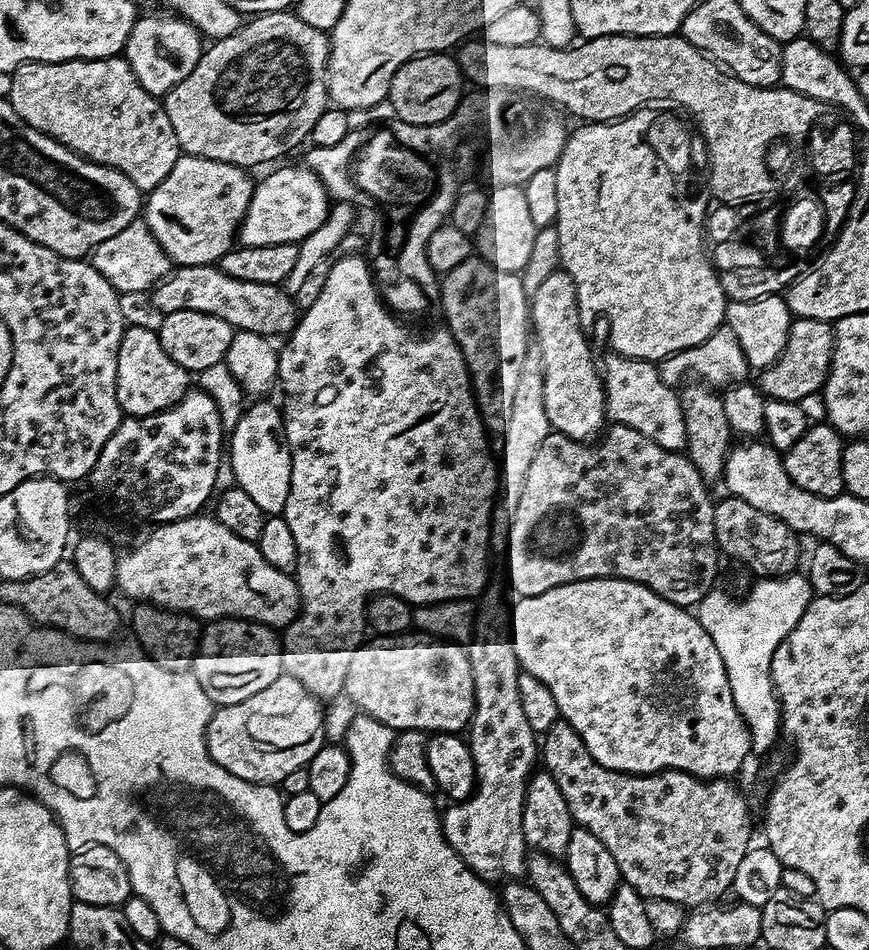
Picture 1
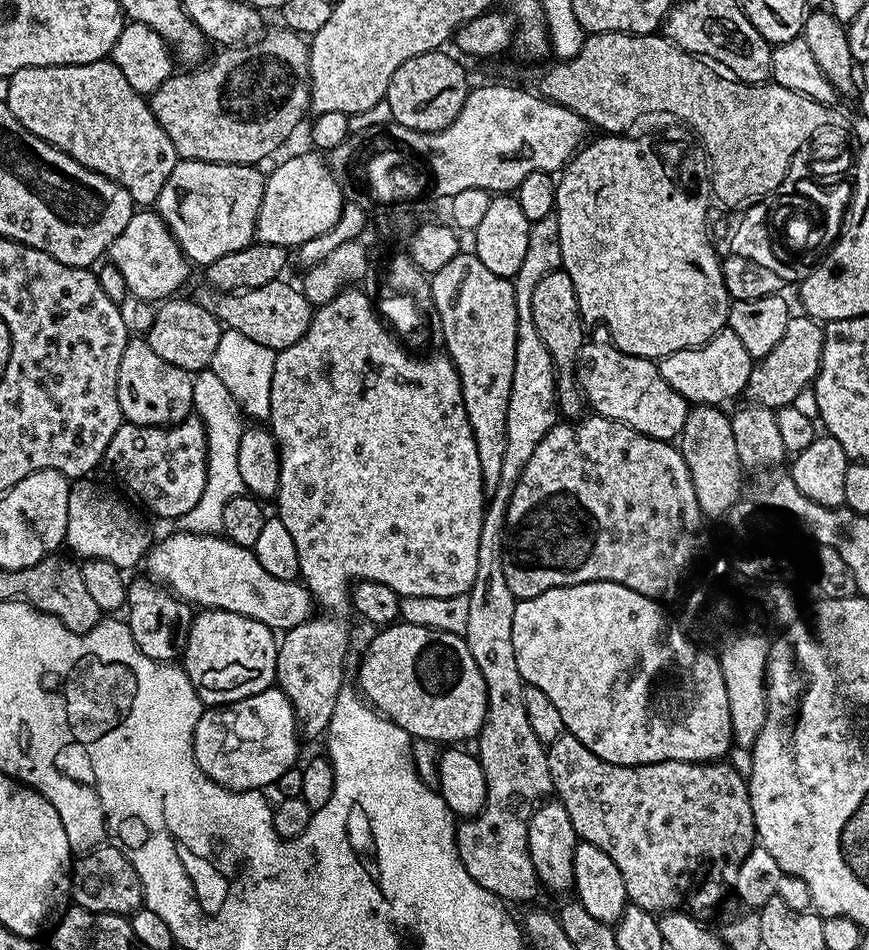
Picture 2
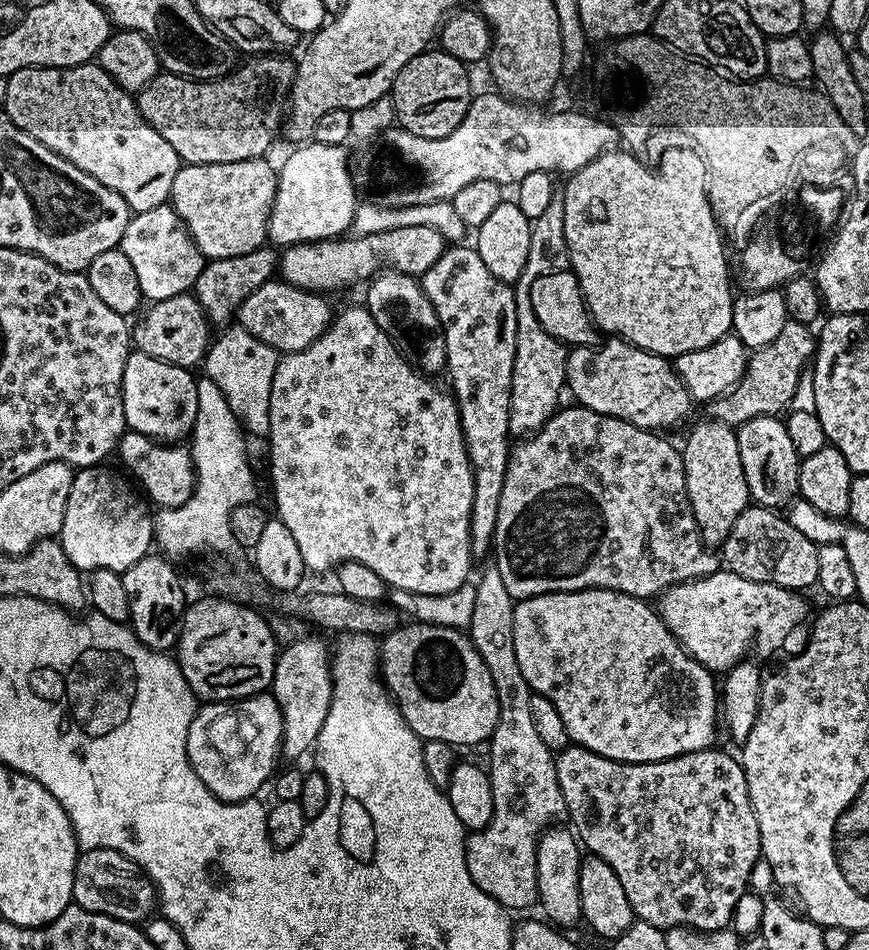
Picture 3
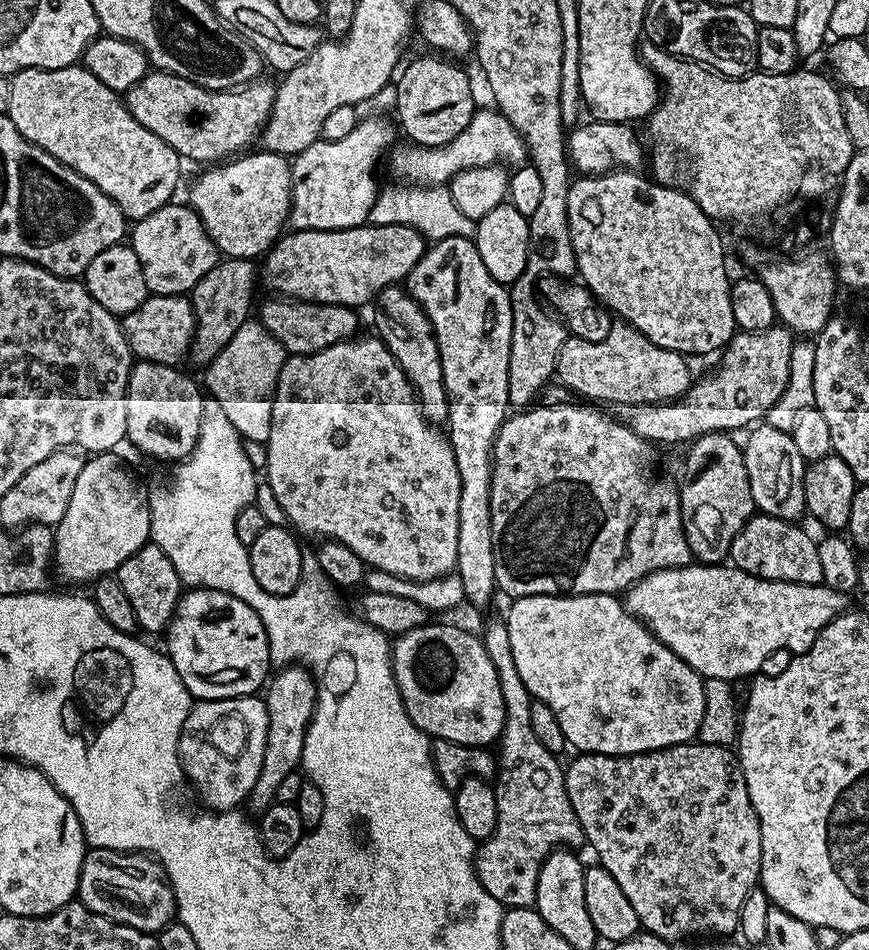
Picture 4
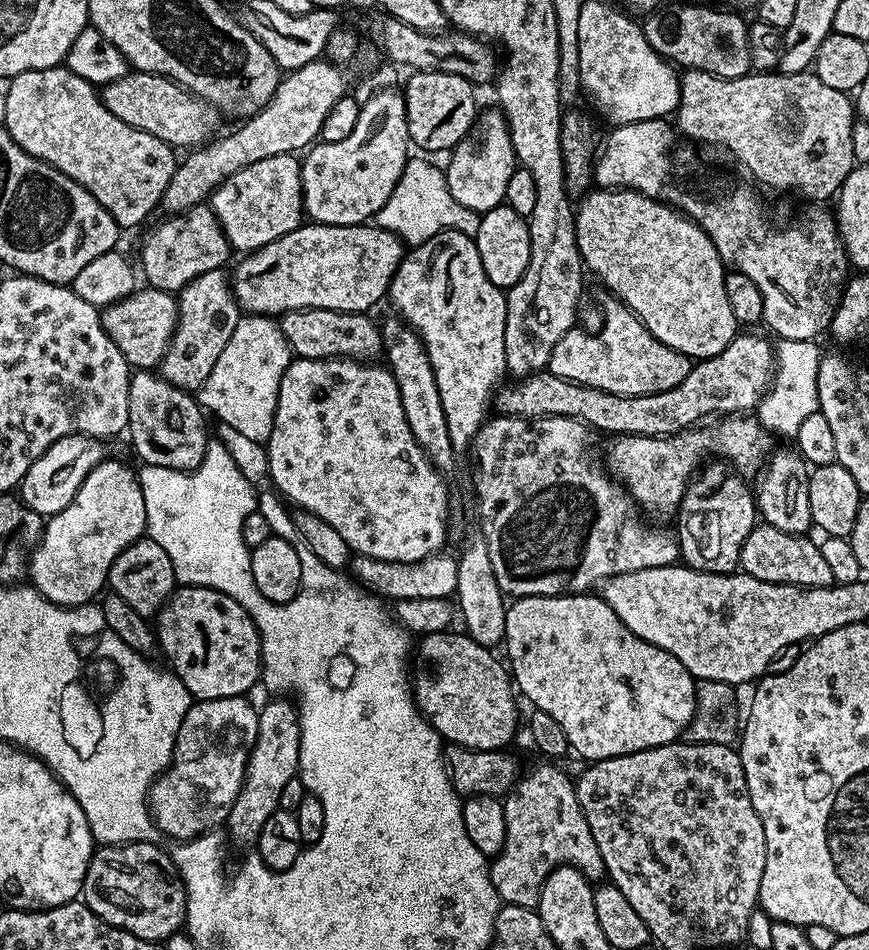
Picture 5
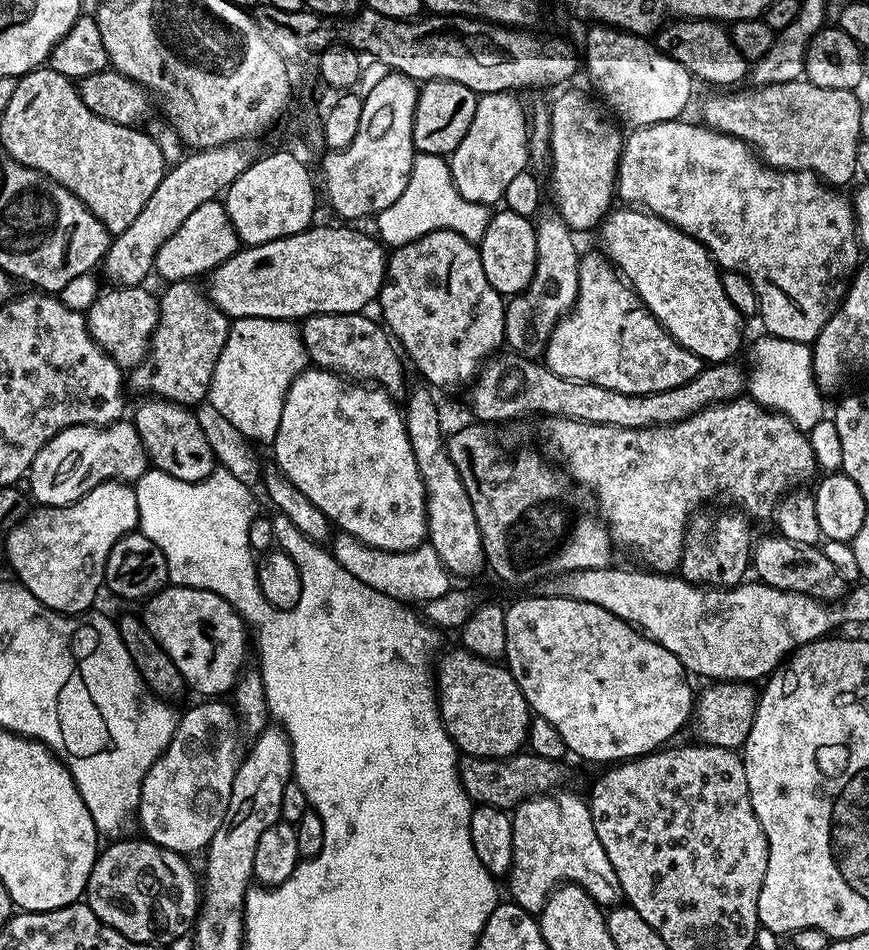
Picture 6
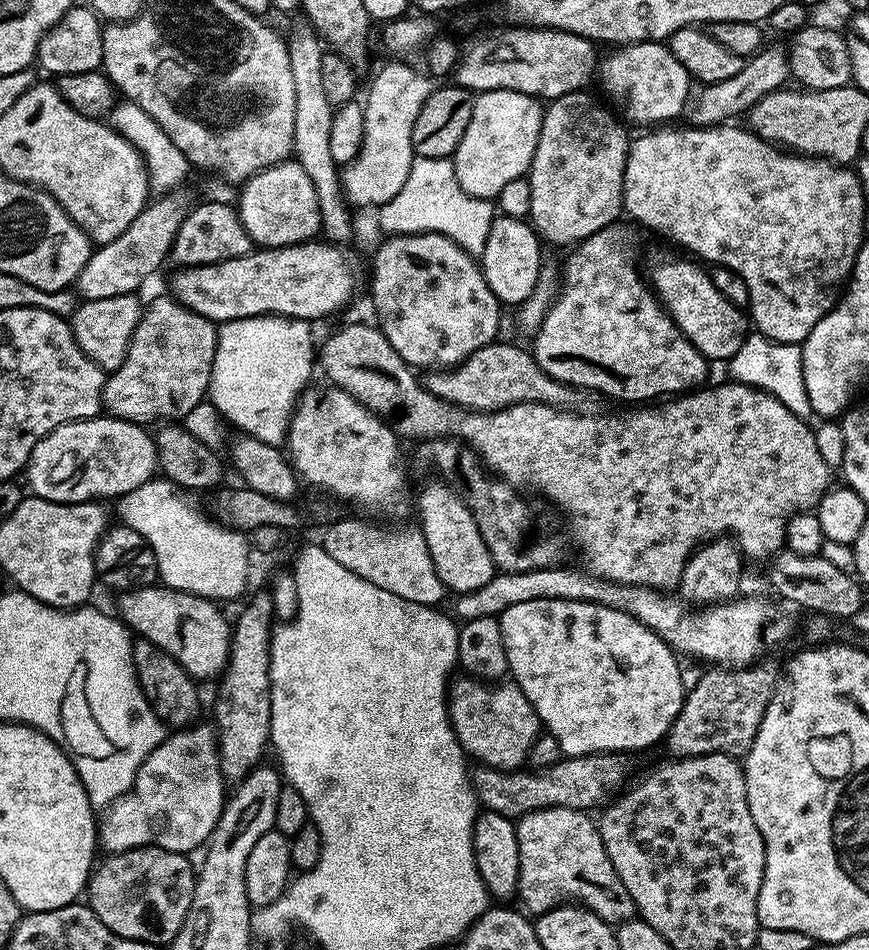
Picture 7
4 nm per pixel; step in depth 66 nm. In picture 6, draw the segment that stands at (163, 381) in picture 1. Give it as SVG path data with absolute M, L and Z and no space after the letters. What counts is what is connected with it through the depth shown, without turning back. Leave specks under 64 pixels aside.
M144 398L136 408L134 423L142 446L146 450L151 467L165 471L173 478L196 483L202 474L209 474L218 467L216 456L211 452L213 441L204 433L200 420L191 407L175 404L159 398Z

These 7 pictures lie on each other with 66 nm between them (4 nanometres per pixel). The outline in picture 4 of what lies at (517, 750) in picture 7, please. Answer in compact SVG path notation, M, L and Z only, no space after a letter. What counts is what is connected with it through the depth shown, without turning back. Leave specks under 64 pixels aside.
M429 622L395 637L392 645L392 673L400 691L410 722L418 726L429 738L458 742L471 748L482 748L497 743L504 729L504 703L502 686L498 686L498 672L490 654L486 654L483 639L456 624Z

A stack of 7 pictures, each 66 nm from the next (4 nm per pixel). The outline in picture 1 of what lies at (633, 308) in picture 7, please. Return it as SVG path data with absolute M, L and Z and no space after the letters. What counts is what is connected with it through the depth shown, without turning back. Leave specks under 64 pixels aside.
M608 354L608 357L602 360L602 379L604 407L609 421L638 430L638 434L646 434L646 438L658 442L658 446L671 452L684 448L686 426L677 389L662 382L657 365L653 361Z

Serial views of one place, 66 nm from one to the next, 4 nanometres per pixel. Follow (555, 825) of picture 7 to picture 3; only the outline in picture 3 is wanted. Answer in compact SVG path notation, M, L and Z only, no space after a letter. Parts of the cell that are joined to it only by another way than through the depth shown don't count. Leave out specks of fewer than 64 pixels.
M488 566L488 569L480 576L480 581L474 584L474 618L470 618L470 626L466 630L467 635L472 641L472 645L478 650L478 654L482 658L482 662L486 662L486 670L490 670L490 678L494 678L494 694L498 694L498 722L494 726L492 735L487 741L488 748L488 764L486 763L486 771L492 789L494 790L494 814L490 818L490 822L482 830L471 833L464 841L464 849L466 850L466 870L470 870L470 878L474 878L474 882L478 886L478 890L486 890L486 894L490 894L490 898L494 898L505 908L505 910L513 910L512 908L528 908L531 904L537 903L536 894L536 841L540 839L540 835L546 831L549 826L555 825L559 816L565 815L564 799L562 798L562 790L558 786L558 774L556 773L556 756L552 751L543 744L542 738L538 738L538 733L534 727L534 721L530 714L530 698L534 694L532 687L526 682L522 670L518 666L518 654L514 651L514 610L516 604L513 601L510 590L506 590L505 584L502 582L502 574L498 574L495 566Z

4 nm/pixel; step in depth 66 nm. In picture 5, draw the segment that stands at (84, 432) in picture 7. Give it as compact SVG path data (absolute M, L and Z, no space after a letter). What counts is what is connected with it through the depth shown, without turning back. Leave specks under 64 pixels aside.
M67 436L54 442L54 446L50 446L50 450L46 450L46 454L42 454L42 458L38 458L30 470L26 470L24 479L18 485L19 499L27 508L45 518L58 514L71 504L86 476L106 459L104 447L101 441L92 436Z

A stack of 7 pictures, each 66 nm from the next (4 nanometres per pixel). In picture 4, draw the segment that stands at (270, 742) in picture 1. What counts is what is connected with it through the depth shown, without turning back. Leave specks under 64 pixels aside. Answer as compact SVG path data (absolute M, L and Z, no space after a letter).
M259 695L193 703L182 726L178 751L187 783L192 783L205 809L213 813L230 812L251 797L254 782L258 782L258 770L262 770L267 733L268 715Z

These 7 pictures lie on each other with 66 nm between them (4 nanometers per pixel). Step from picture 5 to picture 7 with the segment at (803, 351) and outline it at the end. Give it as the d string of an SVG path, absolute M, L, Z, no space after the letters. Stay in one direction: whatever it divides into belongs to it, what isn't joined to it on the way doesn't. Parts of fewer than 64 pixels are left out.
M759 334L745 335L742 346L738 346L738 354L727 361L726 368L733 381L737 384L749 384L752 388L760 388L768 392L786 410L790 410L795 416L808 418L813 415L810 398L806 396L806 382L802 378L802 354L801 345L783 344L777 340L770 340L767 336Z

